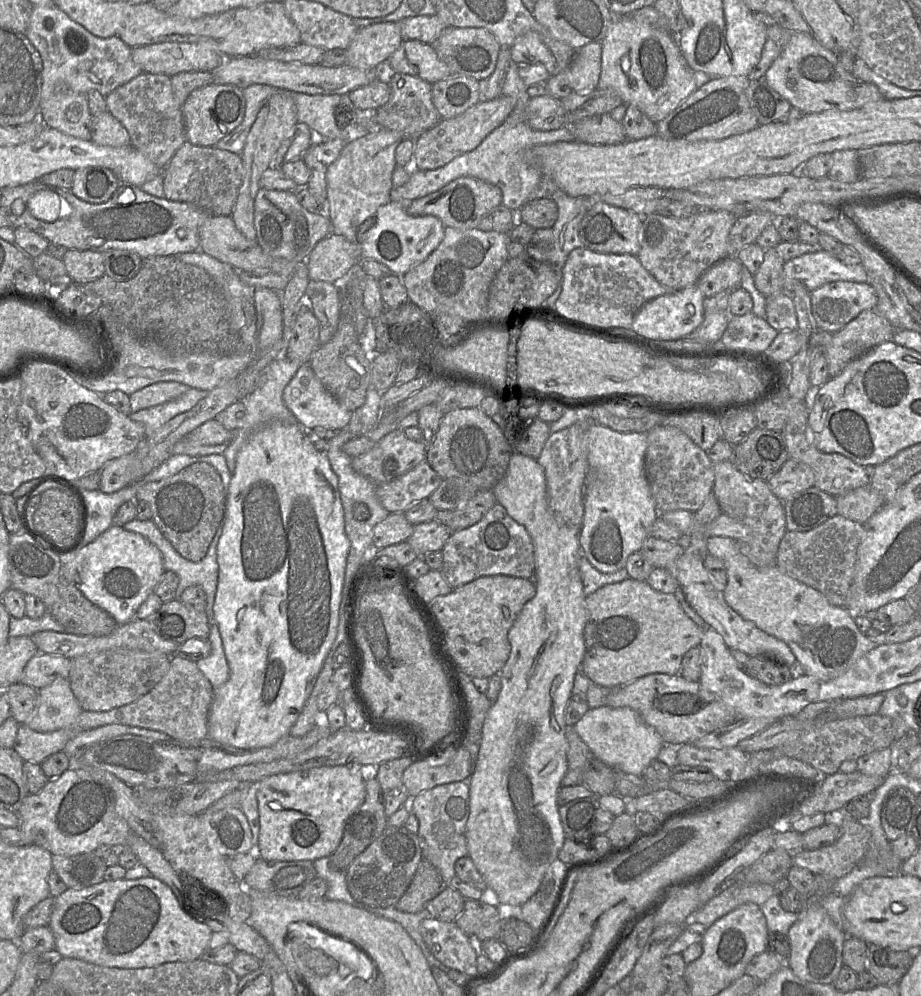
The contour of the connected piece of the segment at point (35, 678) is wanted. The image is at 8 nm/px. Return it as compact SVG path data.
M38 653L26 664L19 682L39 690L58 678L68 679L70 665L71 661L63 656Z

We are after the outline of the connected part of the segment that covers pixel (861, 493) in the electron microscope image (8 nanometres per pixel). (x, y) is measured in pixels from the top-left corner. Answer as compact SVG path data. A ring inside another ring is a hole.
M867 485L837 496L836 504L838 515L864 525L884 506L884 498Z

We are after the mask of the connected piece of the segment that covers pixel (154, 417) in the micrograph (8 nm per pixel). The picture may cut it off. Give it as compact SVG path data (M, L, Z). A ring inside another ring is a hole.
M190 388L174 400L133 412L128 417L144 426L146 437L175 416L192 409L208 392Z

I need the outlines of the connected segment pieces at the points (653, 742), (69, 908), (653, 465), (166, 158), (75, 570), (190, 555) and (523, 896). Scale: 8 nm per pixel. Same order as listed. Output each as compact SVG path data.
M603 705L590 708L573 726L596 758L613 770L637 776L643 775L645 769L657 759L660 750L665 745L659 733L646 724L640 714L630 707L614 708Z
M154 876L102 881L82 889L67 888L55 897L49 927L55 938L55 949L63 957L124 969L150 968L200 959L209 949L213 934L211 928L195 916L168 885Z
M656 426L647 434L645 470L658 511L697 511L713 493L714 463L707 452L673 426Z
M143 72L108 94L106 104L108 111L127 129L131 145L161 169L168 165L175 152L186 142L183 109L174 96L171 77L167 75Z
M112 525L77 553L62 558L62 576L93 604L110 614L118 625L134 616L165 573L162 554L145 537Z
M198 462L168 478L147 482L136 494L136 501L149 504L152 520L185 559L198 562L204 558L221 522L224 524L226 495L220 475L213 466Z
M514 451L505 475L492 490L496 496L497 502L506 509L507 513L515 521L525 526L532 538L535 556L534 582L537 592L536 595L524 605L508 632L508 640L511 645L510 656L502 670L496 673L499 674L501 678L501 690L497 699L492 702L484 720L478 758L474 764L473 773L468 779L470 813L466 823L465 837L467 856L473 861L476 869L485 880L487 887L494 891L497 903L499 905L522 906L541 889L545 880L549 877L549 867L558 859L558 853L566 839L559 816L559 805L557 803L561 780L568 768L568 743L565 737L566 723L564 713L572 695L571 691L575 674L581 667L585 655L584 627L587 621L587 609L585 604L586 596L583 592L583 581L579 569L579 560L582 556L579 542L580 529L560 524L550 511L547 496L547 482L543 467L537 460Z

